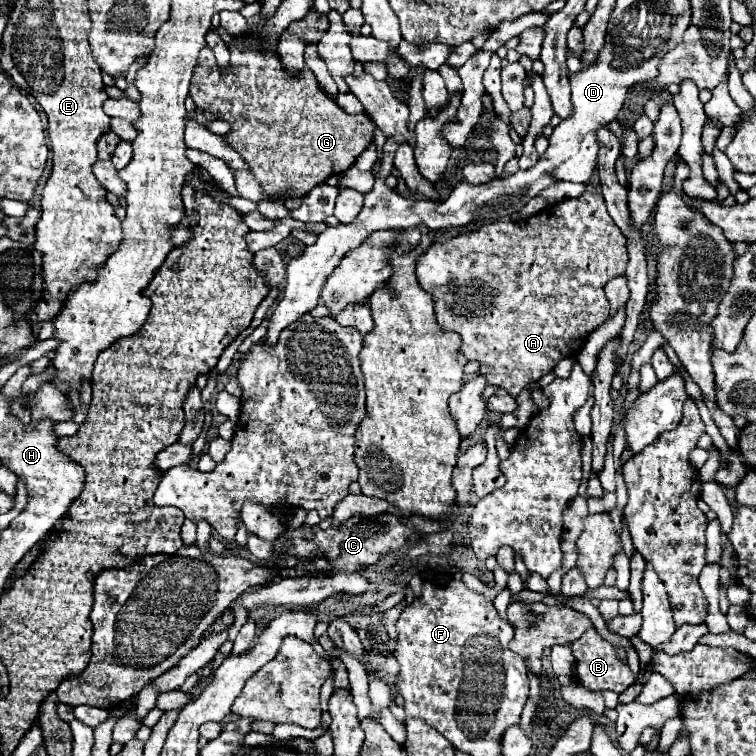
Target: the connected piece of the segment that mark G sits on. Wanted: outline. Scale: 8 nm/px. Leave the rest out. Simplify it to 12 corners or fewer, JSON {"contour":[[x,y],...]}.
{"contour":[[258,34],[190,96],[270,198],[346,172],[376,124]]}

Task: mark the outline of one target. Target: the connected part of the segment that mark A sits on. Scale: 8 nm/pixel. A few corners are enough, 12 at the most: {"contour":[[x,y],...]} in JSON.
{"contour":[[602,194],[416,262],[438,324],[518,396],[608,318]]}

